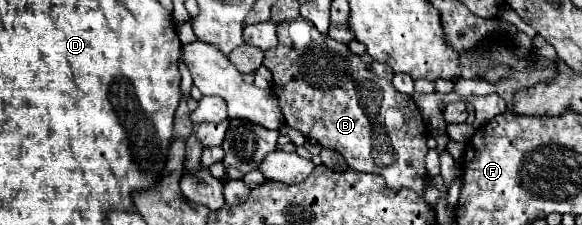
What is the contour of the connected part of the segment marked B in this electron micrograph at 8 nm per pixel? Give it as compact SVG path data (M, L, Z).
M304 17L280 23L276 35L278 47L268 49L264 53L262 65L274 77L272 89L282 107L286 125L298 129L302 135L306 135L306 139L314 139L322 147L338 151L354 171L378 173L386 179L390 189L398 191L400 187L410 187L422 197L426 185L426 169L424 169L424 157L428 153L426 139L430 131L414 99L394 89L392 67L388 67L388 63L372 59L368 53L354 55L348 49L348 45L338 43L328 35L320 33Z

